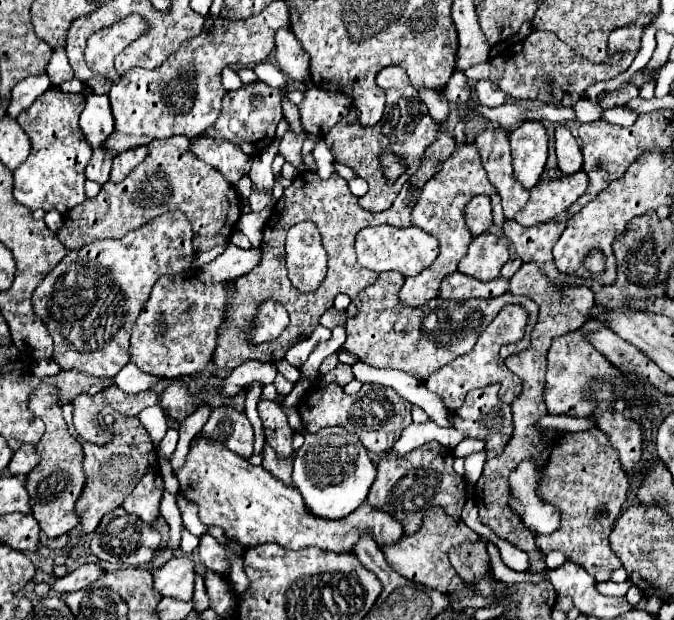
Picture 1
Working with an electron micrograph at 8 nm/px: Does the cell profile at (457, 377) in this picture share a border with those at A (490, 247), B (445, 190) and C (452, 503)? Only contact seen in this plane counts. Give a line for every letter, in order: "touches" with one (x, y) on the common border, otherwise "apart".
A: apart
B: apart
C: apart

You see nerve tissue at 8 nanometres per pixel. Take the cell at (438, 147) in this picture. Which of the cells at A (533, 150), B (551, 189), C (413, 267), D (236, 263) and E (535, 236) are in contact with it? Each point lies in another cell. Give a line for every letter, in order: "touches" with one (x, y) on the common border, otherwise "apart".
A: apart
B: apart
C: touches (371, 226)
D: touches (252, 269)
E: apart

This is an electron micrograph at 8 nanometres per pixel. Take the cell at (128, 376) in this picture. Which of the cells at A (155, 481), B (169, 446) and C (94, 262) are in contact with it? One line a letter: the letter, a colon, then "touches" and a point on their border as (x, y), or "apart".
A: apart
B: apart
C: touches (121, 368)

